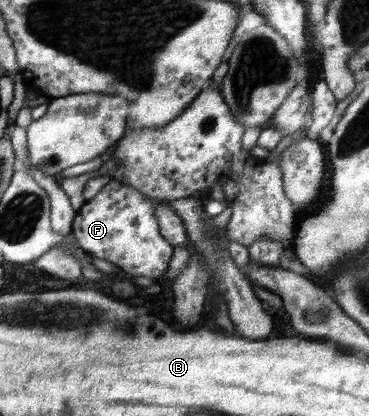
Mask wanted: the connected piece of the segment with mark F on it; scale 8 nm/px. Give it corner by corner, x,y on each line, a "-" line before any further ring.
112,180
74,215
71,235
78,246
93,256
112,262
132,276
148,276
160,281
173,257
173,248
160,234
153,202
138,189

